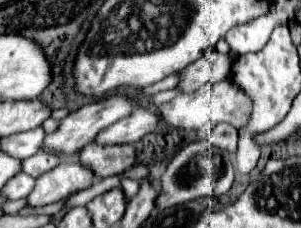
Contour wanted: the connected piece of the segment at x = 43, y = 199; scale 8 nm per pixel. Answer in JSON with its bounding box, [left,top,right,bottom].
[26,160,96,208]

